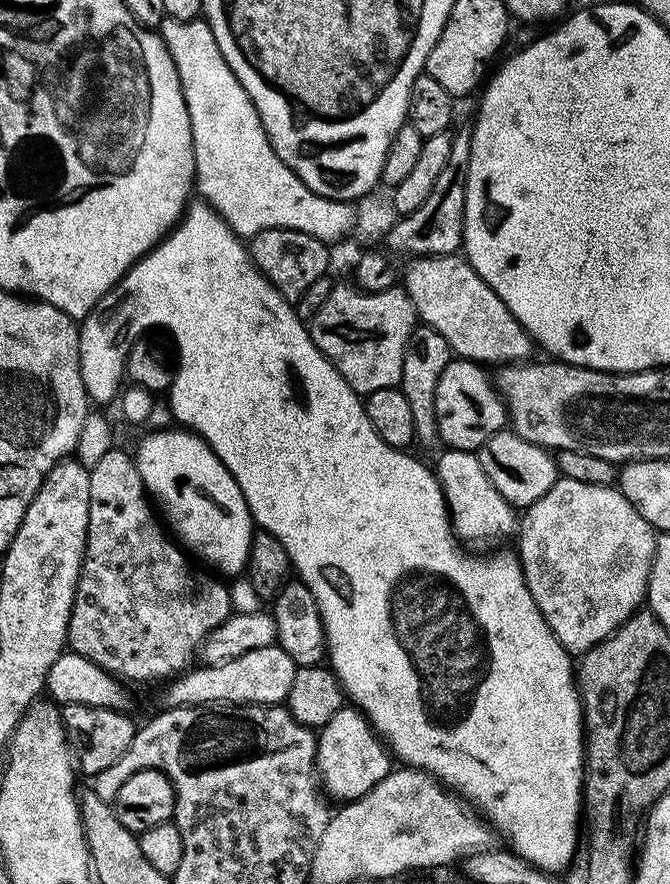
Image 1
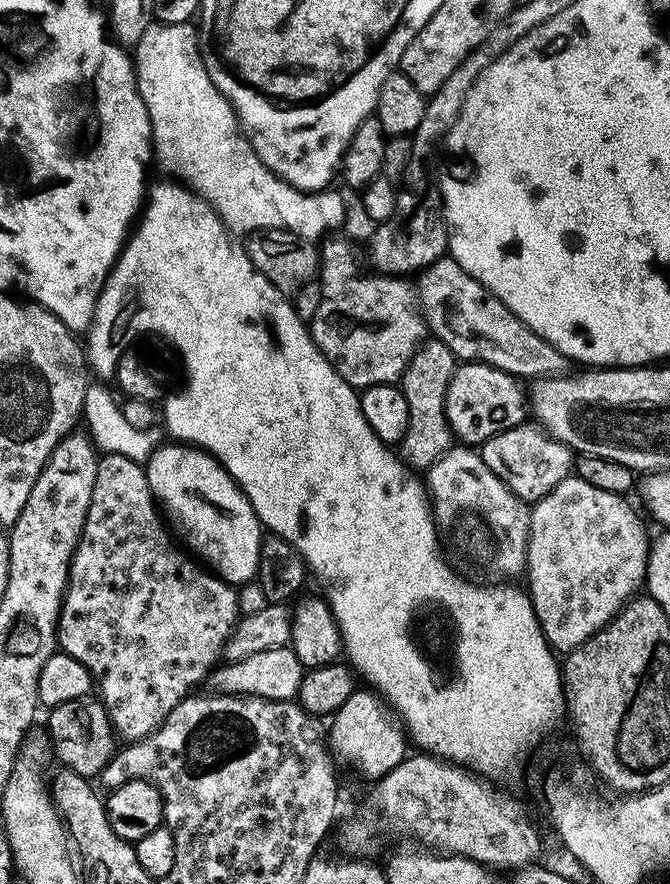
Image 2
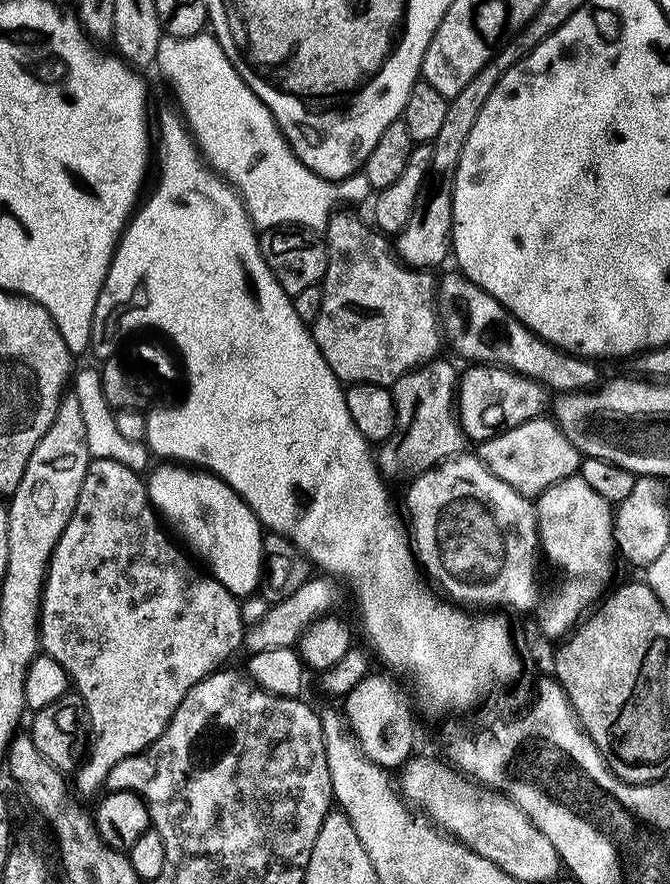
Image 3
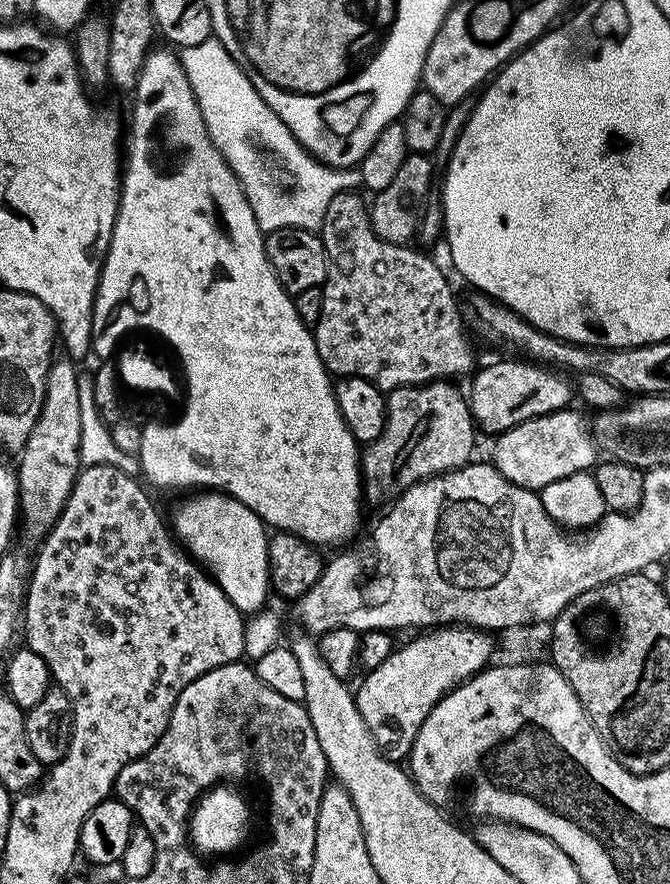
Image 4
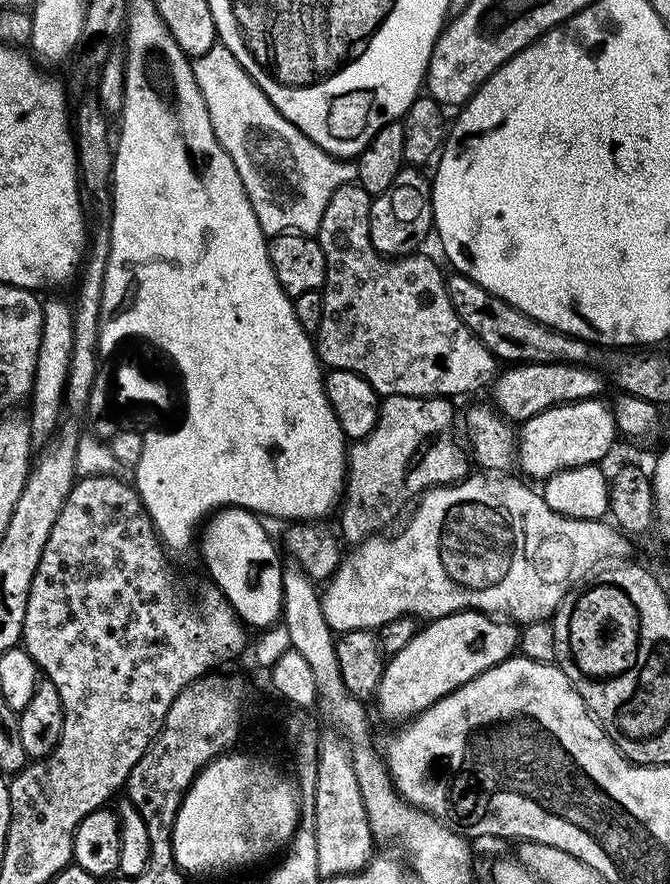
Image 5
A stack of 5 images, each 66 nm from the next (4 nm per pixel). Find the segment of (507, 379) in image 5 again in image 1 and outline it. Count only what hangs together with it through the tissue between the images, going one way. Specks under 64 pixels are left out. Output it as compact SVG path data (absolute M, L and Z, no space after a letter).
M454 358L442 370L442 378L438 378L438 390L434 390L436 430L448 448L476 452L491 436L505 431L509 423L504 397L496 389L493 377L484 372L487 371L474 360Z

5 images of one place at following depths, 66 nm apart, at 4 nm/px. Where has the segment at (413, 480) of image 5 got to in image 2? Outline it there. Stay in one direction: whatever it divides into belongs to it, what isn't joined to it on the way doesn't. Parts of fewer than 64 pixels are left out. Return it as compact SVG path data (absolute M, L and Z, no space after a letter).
M428 338L412 355L403 376L398 381L398 387L406 398L406 410L409 411L406 432L398 445L398 456L409 469L426 470L453 447L454 437L448 425L444 406L446 390L450 386L450 378L454 378L457 367L458 361L450 346L435 338Z

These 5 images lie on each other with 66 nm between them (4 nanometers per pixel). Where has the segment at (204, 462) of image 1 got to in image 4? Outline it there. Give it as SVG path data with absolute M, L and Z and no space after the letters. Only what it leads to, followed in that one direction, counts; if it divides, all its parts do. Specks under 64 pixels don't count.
M200 490L195 494L188 494L184 501L176 508L170 524L174 529L174 536L177 541L186 549L189 556L197 564L203 566L208 575L215 580L221 590L234 602L234 606L242 614L253 614L259 612L269 602L270 581L268 579L268 538L266 525L250 506L238 502L227 492L215 490Z

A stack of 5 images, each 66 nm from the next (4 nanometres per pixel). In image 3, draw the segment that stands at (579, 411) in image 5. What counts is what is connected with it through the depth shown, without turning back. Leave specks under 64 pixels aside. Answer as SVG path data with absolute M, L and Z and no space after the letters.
M537 418L527 420L514 430L506 430L494 438L483 441L479 445L478 455L480 461L487 466L494 475L502 478L506 486L514 486L524 496L529 498L539 497L540 493L554 486L567 476L579 473L582 454L566 438L555 419Z

